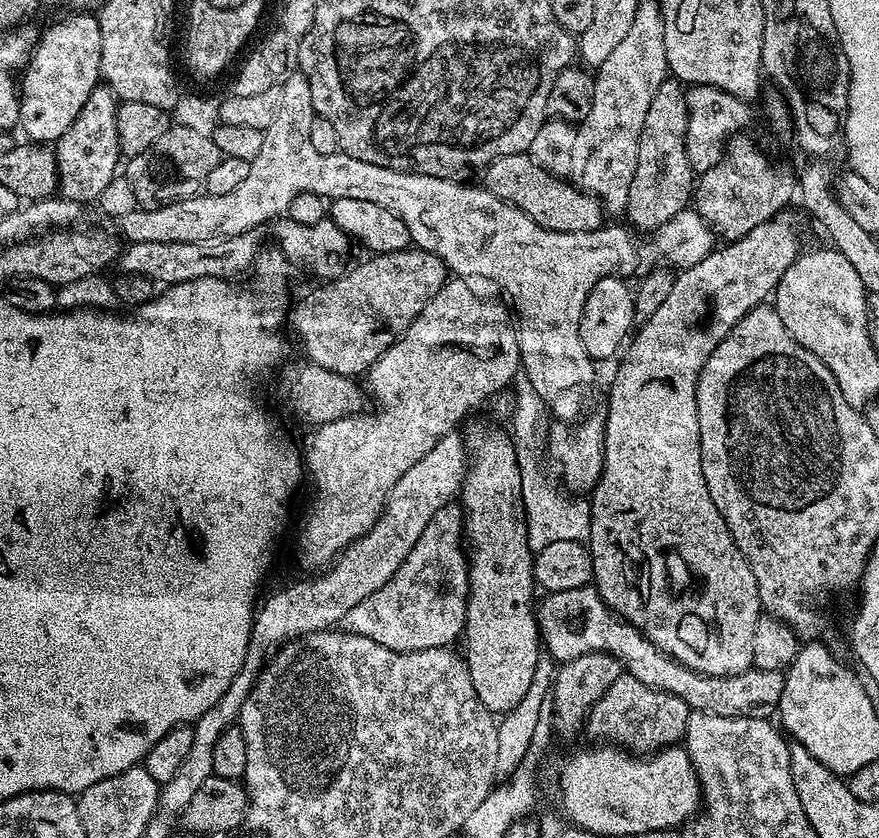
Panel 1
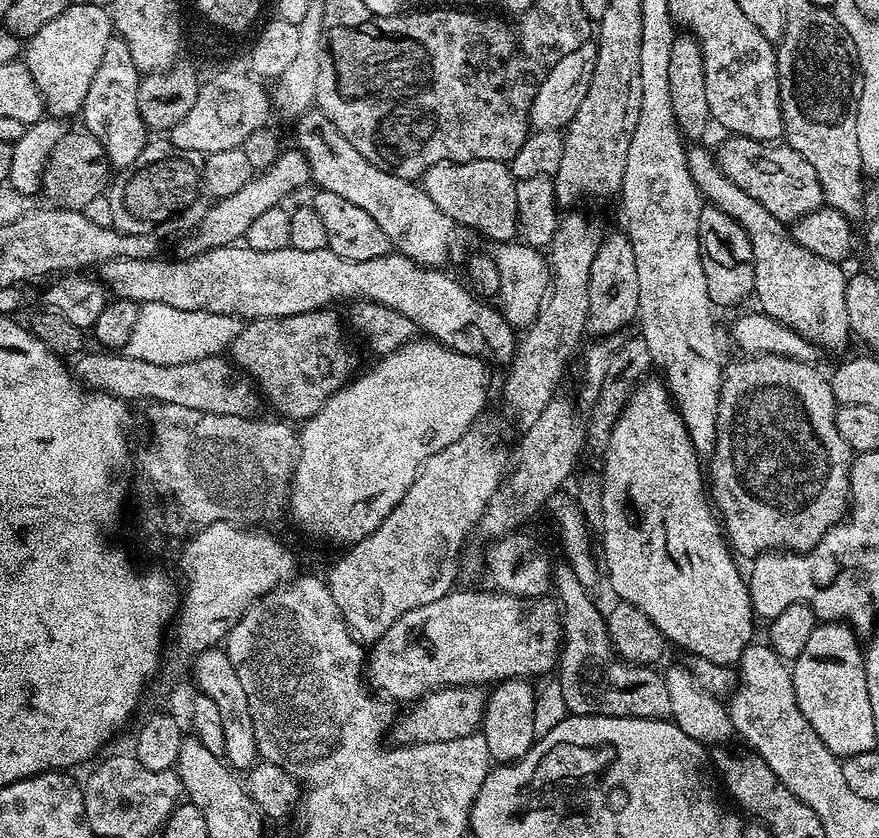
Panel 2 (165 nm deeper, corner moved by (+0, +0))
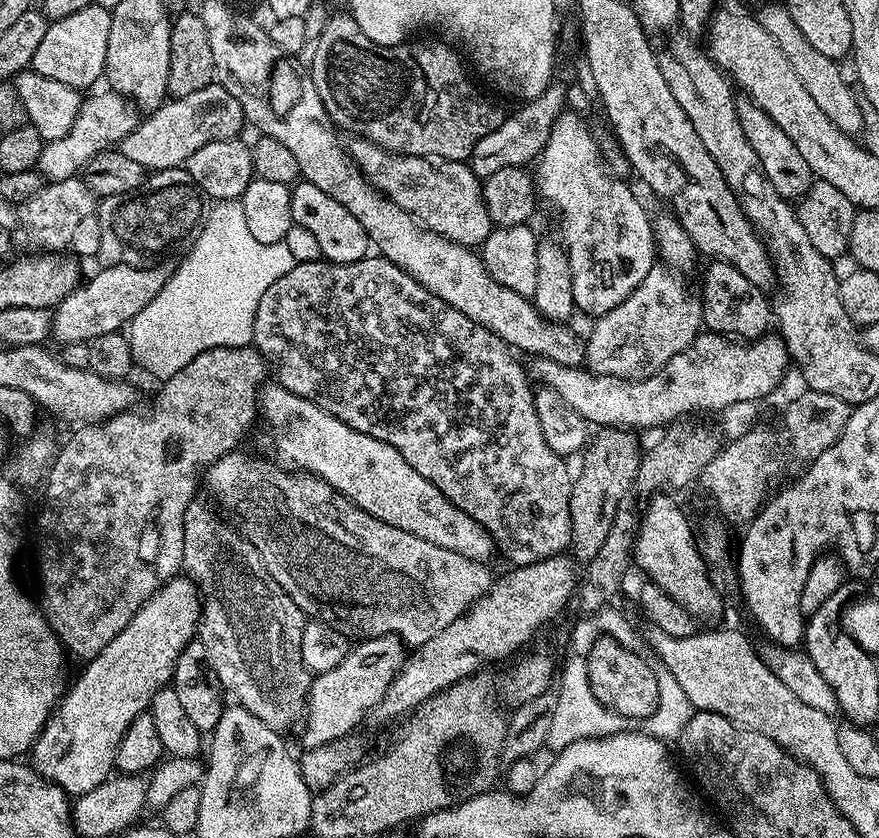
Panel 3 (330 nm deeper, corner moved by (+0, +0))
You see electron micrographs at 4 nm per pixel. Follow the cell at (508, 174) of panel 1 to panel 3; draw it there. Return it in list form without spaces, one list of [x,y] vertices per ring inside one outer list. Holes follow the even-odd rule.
[[[356,138],[351,142],[353,144],[347,145],[349,156],[358,165],[365,178],[383,196],[389,196],[396,205],[410,213],[424,227],[446,237],[455,244],[471,248],[483,247],[486,238],[492,233],[494,225],[489,211],[486,210],[481,177],[474,175],[471,167],[465,161],[443,160],[441,156],[398,156],[363,138]]]

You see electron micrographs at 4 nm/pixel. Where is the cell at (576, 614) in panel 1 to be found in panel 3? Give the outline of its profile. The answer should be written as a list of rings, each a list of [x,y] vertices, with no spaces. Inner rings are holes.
[[[376,636],[373,638],[364,638],[359,641],[361,644],[351,649],[348,655],[338,662],[330,670],[319,673],[312,681],[312,689],[308,691],[308,707],[306,709],[306,719],[303,721],[304,745],[305,749],[317,748],[333,744],[336,740],[343,740],[349,734],[357,731],[356,727],[363,722],[371,713],[373,708],[382,702],[386,690],[390,690],[390,682],[399,674],[406,659],[406,645],[403,640],[396,636]]]

